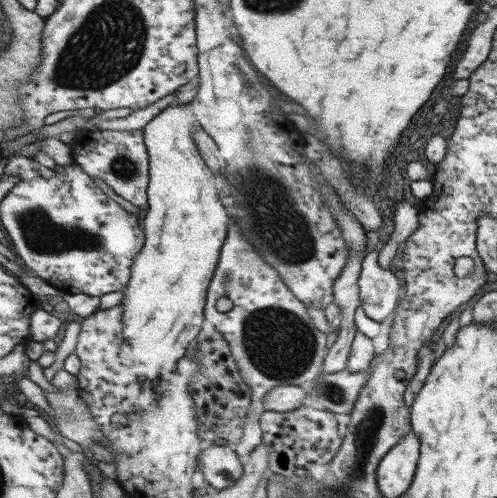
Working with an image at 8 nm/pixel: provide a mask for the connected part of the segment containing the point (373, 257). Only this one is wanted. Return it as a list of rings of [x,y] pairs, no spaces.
[[[370,251],[363,258],[358,279],[360,306],[366,316],[376,322],[394,315],[399,306],[402,286],[394,273],[380,267],[376,251]]]

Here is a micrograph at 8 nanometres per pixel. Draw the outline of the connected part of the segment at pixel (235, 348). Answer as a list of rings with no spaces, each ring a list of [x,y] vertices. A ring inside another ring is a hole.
[[[237,227],[233,228],[232,234],[228,234],[228,242],[224,242],[224,254],[220,254],[220,270],[216,271],[216,278],[212,277],[212,290],[208,290],[208,320],[215,326],[217,331],[222,335],[222,338],[229,344],[232,356],[238,366],[239,373],[242,375],[244,382],[250,385],[252,389],[251,403],[250,408],[248,409],[248,414],[246,415],[246,419],[244,419],[243,423],[243,431],[242,431],[242,444],[236,444],[235,447],[232,448],[233,452],[239,456],[241,462],[244,464],[245,460],[250,456],[251,447],[258,447],[262,444],[262,430],[260,428],[260,415],[264,413],[264,404],[262,404],[262,398],[264,395],[272,389],[272,387],[276,386],[286,386],[286,385],[294,385],[294,386],[314,386],[314,381],[319,380],[320,374],[324,374],[324,358],[327,357],[328,354],[328,333],[325,333],[323,330],[320,330],[318,326],[316,326],[315,322],[312,322],[312,317],[310,314],[307,314],[306,306],[294,296],[294,293],[284,284],[283,279],[281,278],[279,271],[275,269],[275,267],[270,266],[258,252],[254,249],[254,246],[251,243],[247,242],[247,239],[243,238],[241,234],[241,230]],[[218,298],[229,298],[232,301],[232,310],[227,313],[220,313],[216,310],[215,305]]]

